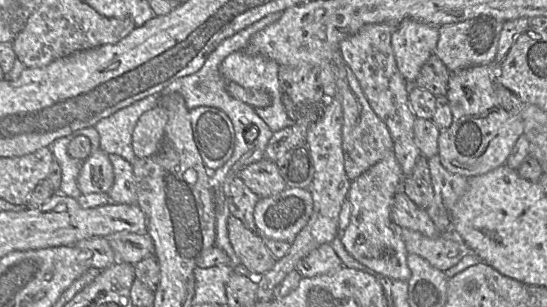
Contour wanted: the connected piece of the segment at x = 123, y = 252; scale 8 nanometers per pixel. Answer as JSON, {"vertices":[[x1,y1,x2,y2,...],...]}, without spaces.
{"vertices":[[120,231,105,238,114,250,118,262,136,265,144,258,154,254,154,243,148,233,136,234]]}

